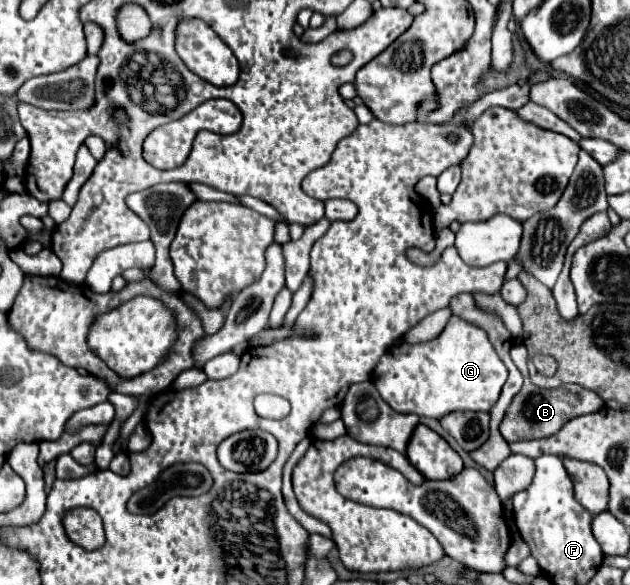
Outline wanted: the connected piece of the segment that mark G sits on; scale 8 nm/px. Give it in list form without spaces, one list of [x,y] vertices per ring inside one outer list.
[[[451,315],[445,329],[431,341],[391,347],[373,371],[381,397],[399,413],[441,419],[451,411],[489,411],[507,381],[507,367],[497,357],[487,333]]]

